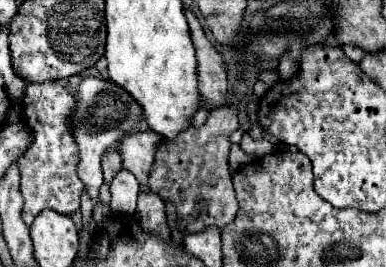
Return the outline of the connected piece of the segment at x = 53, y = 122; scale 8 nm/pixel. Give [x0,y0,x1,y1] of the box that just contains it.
[19,82,85,224]

